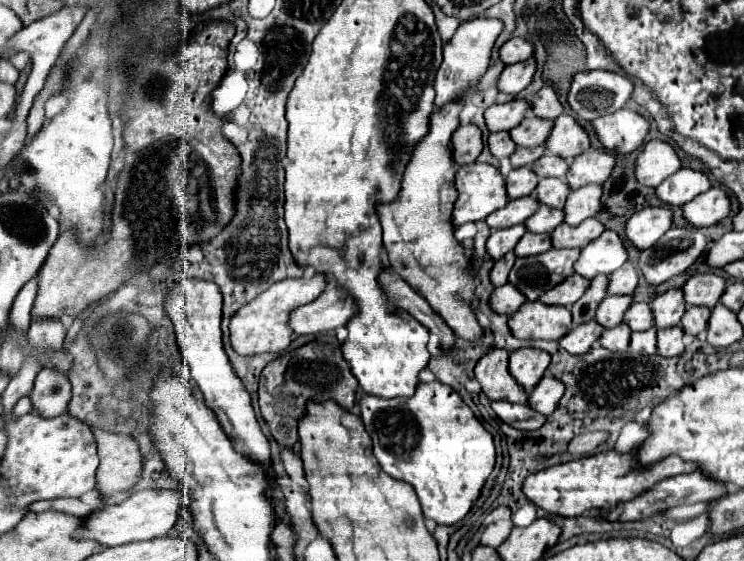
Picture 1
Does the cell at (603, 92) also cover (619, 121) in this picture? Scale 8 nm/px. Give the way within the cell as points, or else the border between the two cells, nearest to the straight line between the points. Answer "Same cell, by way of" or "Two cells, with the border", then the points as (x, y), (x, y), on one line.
Two cells, with the border (590, 124), (594, 120), (602, 118), (602, 116), (613, 114), (614, 112), (617, 112), (618, 110), (621, 110), (622, 108), (626, 107)

